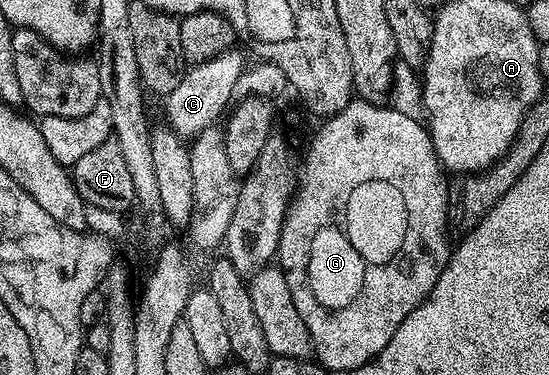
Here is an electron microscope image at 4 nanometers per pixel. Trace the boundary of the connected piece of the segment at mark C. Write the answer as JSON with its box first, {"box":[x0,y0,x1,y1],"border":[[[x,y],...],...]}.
{"box":[165,47,247,137],"border":[[[232,47],[209,61],[196,63],[184,72],[181,83],[165,97],[165,111],[172,130],[181,137],[194,137],[216,124],[226,112],[233,97],[233,86],[241,77],[247,60],[237,47]]]}

